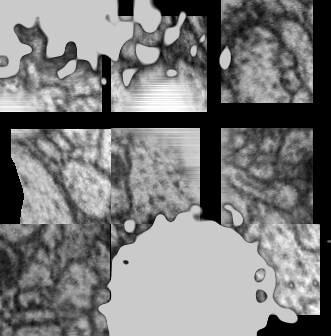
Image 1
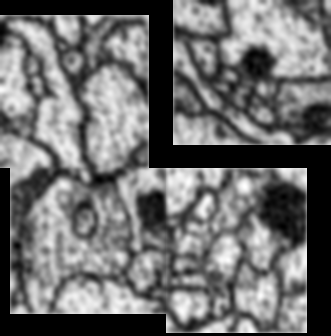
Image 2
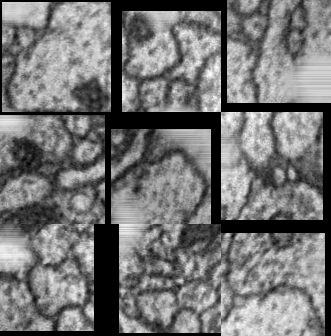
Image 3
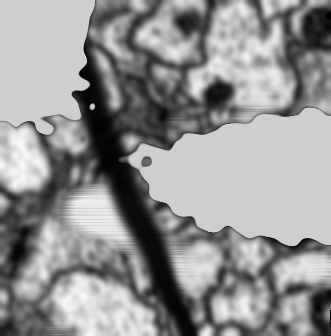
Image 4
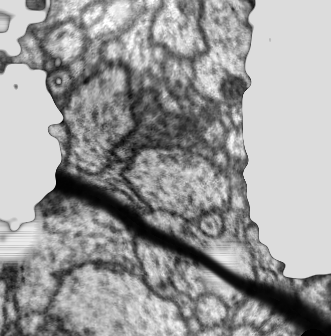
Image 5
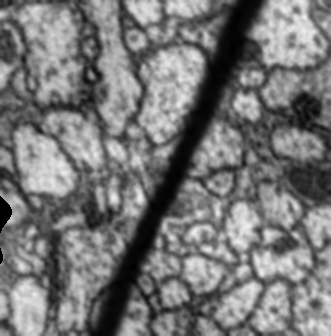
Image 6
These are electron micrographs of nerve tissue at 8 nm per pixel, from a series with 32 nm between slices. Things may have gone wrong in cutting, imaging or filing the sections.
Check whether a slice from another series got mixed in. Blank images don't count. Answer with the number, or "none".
none

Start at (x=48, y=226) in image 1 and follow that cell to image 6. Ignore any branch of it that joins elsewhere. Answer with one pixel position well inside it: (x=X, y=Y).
(x=222, y=183)

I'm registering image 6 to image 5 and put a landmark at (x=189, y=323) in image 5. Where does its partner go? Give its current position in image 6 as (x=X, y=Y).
(x=149, y=302)

